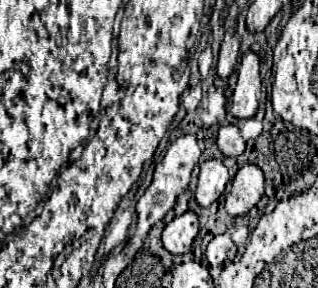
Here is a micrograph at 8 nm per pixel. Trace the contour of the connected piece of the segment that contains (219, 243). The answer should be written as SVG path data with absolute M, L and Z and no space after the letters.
M220 234L215 236L205 250L205 258L210 267L219 268L223 266L227 260L233 260L237 253L237 247L228 234Z

